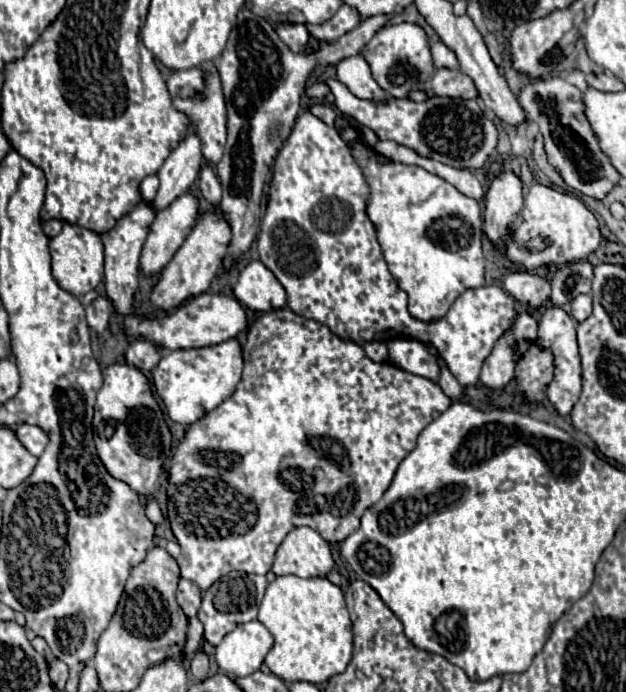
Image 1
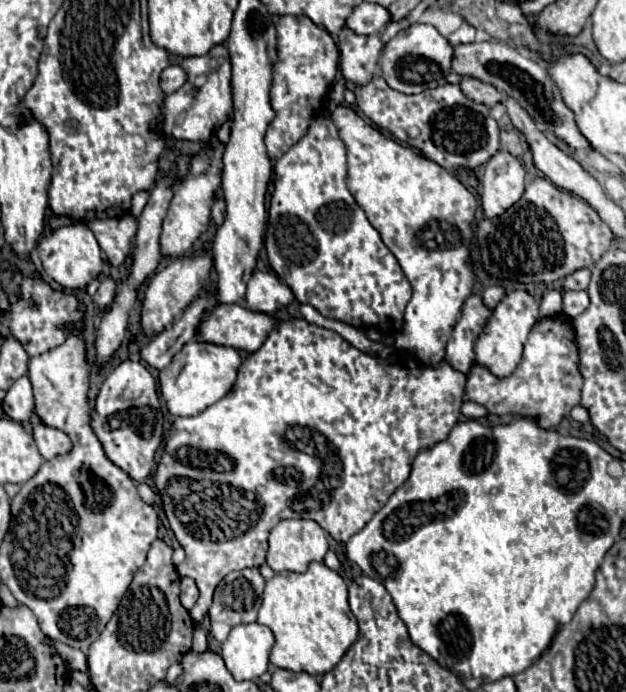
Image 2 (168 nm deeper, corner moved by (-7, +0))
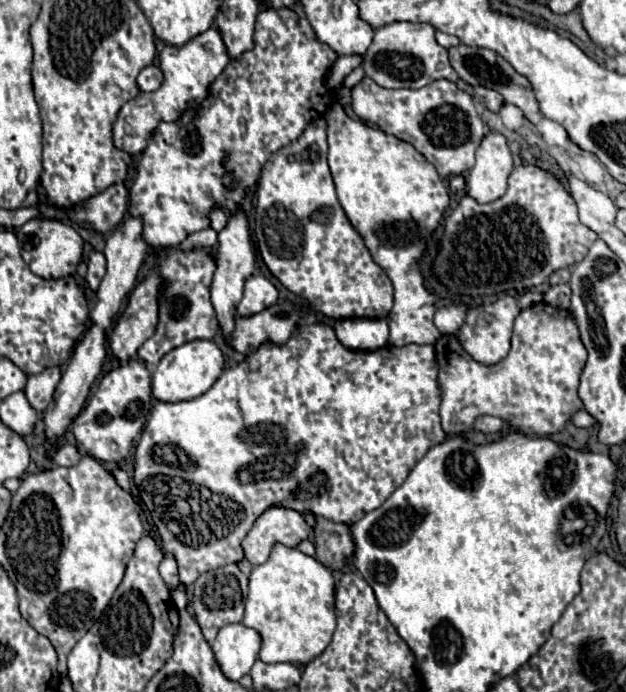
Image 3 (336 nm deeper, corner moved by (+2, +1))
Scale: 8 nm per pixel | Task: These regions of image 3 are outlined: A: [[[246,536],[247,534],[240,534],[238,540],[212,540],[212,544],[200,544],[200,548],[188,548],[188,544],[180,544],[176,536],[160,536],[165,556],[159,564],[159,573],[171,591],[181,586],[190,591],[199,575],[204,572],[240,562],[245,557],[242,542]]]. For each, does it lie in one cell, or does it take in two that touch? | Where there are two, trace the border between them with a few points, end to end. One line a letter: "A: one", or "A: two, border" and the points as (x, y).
A: two, border (165, 553), (168, 552), (173, 556), (178, 570), (178, 579), (182, 585)

